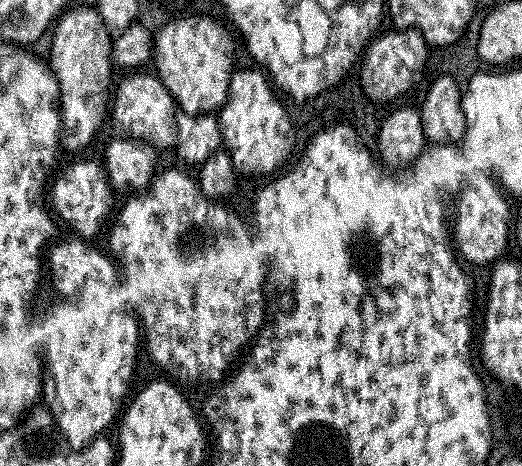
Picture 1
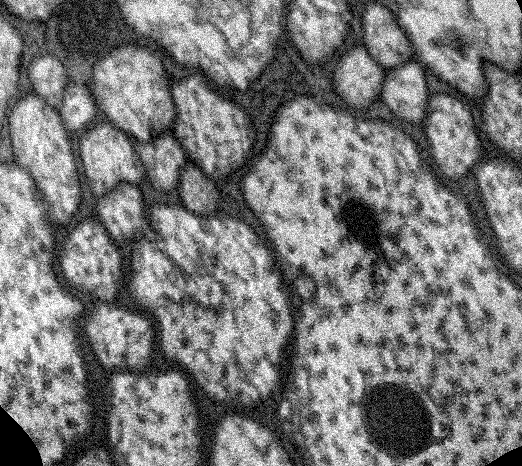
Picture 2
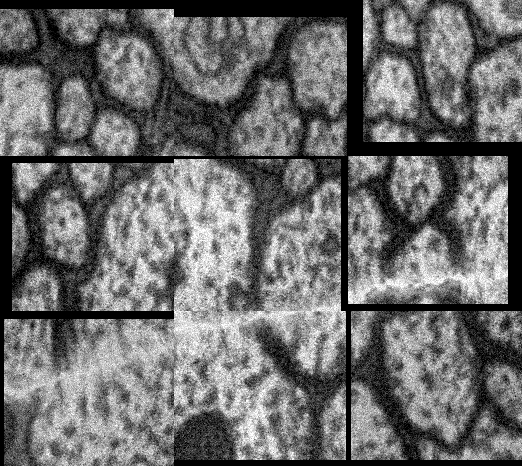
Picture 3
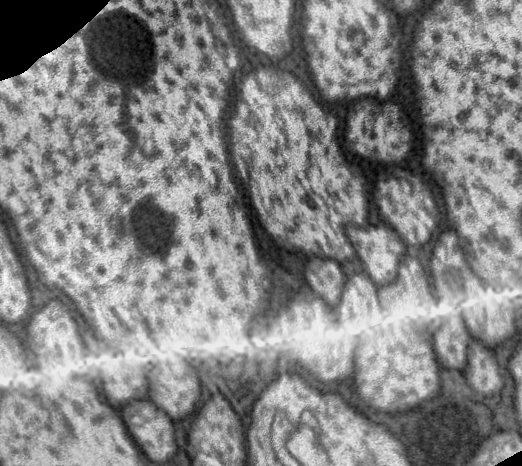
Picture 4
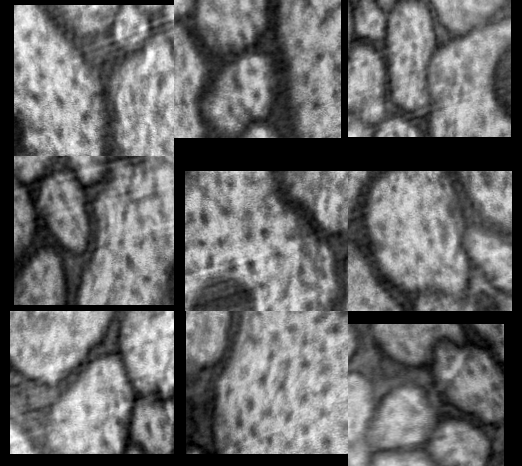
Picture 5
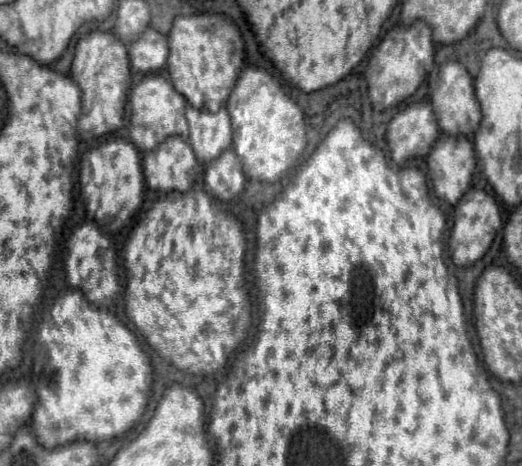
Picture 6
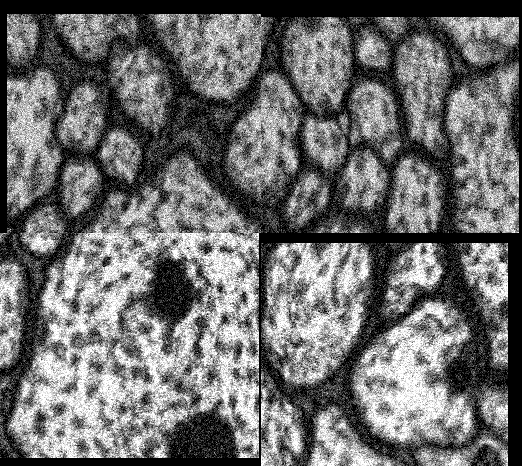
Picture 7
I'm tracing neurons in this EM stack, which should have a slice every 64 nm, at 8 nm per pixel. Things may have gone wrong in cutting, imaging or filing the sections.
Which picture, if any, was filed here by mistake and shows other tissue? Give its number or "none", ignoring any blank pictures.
none

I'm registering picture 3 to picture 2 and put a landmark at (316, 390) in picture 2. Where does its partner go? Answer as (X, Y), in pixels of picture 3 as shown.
(263, 394)

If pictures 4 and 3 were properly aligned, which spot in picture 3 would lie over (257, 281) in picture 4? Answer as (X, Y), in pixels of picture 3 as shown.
(237, 198)

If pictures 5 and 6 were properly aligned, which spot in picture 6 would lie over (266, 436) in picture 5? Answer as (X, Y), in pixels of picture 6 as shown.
(438, 453)

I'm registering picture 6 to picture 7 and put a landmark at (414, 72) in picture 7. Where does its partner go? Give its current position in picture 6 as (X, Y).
(110, 69)

